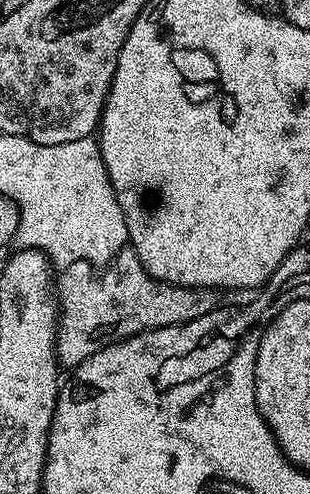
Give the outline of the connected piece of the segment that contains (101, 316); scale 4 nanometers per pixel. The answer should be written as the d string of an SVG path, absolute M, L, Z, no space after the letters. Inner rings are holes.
M131 246L121 248L120 253L101 268L85 260L70 262L65 268L59 269L54 283L59 312L56 325L56 358L59 367L68 368L67 370L75 370L82 362L86 362L86 358L120 340L146 330L194 322L194 318L202 318L202 314L210 314L218 306L217 289L187 288L162 282L144 269L138 254Z

